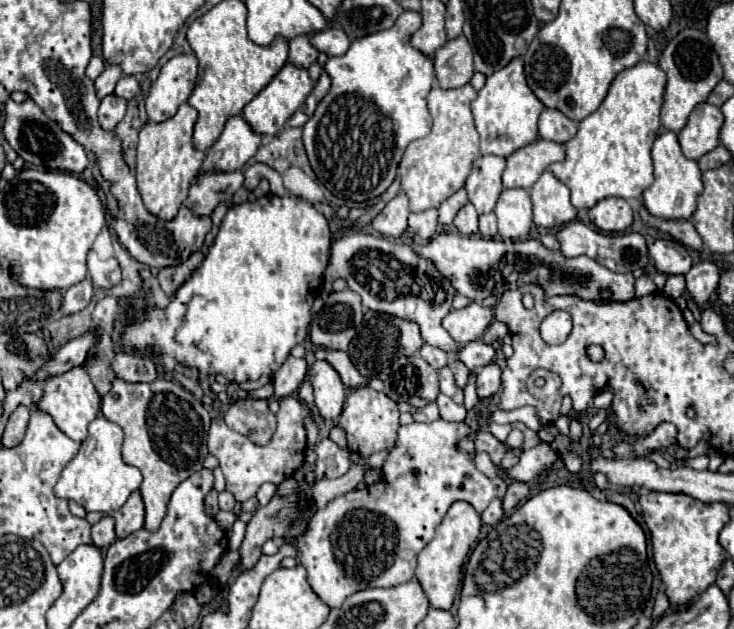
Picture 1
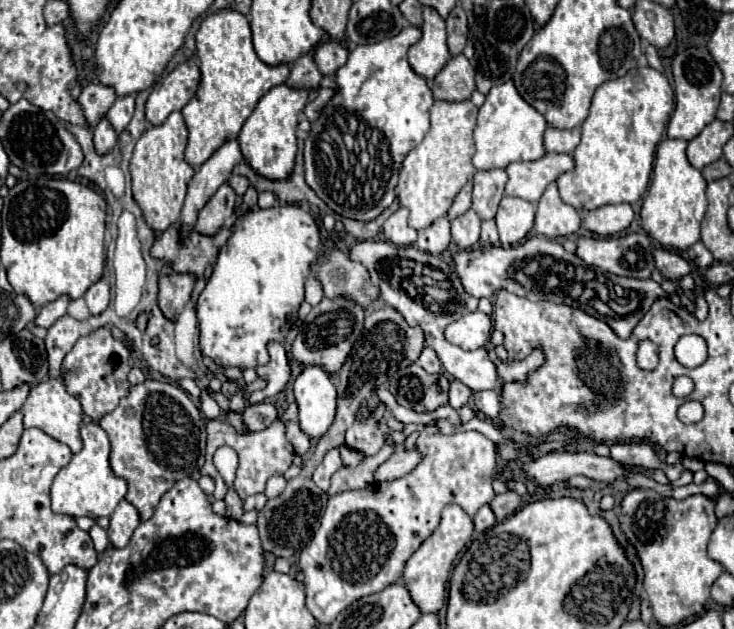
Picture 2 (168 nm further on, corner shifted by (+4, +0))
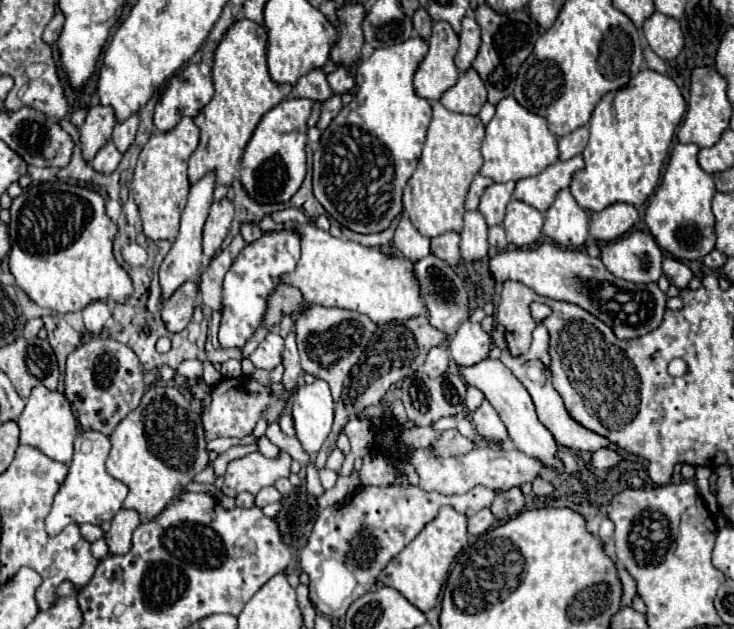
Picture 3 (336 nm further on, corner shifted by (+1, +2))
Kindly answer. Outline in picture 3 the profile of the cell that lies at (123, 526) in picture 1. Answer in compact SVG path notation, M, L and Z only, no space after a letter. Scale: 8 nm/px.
M121 509L113 521L111 529L105 533L105 541L111 555L125 555L131 549L131 535L141 525L139 515L133 509Z

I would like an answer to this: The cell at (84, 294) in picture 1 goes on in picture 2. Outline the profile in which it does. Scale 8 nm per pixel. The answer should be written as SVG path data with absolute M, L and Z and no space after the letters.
M60 295L56 301L52 301L40 309L40 313L34 319L34 325L46 327L46 329L52 327L62 315L66 315L70 303L72 303L72 299L66 299L66 295Z

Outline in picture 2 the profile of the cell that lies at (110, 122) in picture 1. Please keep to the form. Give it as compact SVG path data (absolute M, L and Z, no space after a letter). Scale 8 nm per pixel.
M100 119L94 127L94 145L98 153L108 153L116 145L116 131L108 119Z

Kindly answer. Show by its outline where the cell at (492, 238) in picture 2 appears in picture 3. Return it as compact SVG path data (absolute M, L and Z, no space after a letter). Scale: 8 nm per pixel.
M501 225L489 227L489 245L493 251L503 251L507 247L507 239L505 239L505 231Z

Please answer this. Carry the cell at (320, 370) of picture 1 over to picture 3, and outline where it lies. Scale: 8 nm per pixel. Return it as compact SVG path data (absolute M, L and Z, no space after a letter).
M315 379L311 385L301 385L293 397L291 417L303 451L315 455L331 433L333 399L329 385L321 379Z

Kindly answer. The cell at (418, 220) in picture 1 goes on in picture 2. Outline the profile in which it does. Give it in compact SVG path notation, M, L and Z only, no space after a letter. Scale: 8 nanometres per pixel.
M446 217L436 219L430 227L418 231L416 247L420 251L438 255L448 247L448 243L450 243L450 221Z

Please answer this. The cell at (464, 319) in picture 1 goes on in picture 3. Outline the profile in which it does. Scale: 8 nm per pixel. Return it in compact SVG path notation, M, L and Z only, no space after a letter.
M465 321L459 327L457 335L451 339L449 345L451 357L459 367L469 367L481 359L487 359L489 349L491 349L489 335L481 329L479 323L471 323L471 321Z

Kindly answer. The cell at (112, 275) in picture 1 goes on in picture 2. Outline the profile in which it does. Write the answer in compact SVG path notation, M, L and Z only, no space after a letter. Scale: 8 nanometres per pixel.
M104 277L98 279L94 285L88 287L84 299L86 299L92 315L102 313L108 307L108 303L110 303L110 285L108 285L108 281Z

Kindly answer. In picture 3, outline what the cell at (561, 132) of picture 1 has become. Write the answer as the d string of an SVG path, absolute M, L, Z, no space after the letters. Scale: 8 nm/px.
M579 127L573 133L561 137L559 139L559 159L567 161L567 159L571 159L575 155L581 155L585 145L587 145L587 139L589 139L587 127Z

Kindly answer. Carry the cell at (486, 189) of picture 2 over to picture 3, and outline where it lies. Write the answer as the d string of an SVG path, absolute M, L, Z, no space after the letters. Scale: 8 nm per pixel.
M513 181L511 183L495 183L495 185L487 187L487 191L483 193L481 203L479 203L479 211L485 217L489 227L503 223L507 203L513 197L513 189L515 189Z

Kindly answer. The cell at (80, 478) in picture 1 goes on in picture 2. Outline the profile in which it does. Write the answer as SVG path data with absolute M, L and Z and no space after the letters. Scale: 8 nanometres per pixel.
M84 423L80 429L84 447L76 455L72 455L70 463L62 467L62 471L56 475L52 483L52 511L64 513L70 517L82 517L88 515L92 519L96 517L110 517L116 509L116 505L124 499L128 491L126 479L120 479L110 469L110 441L106 431L96 423Z

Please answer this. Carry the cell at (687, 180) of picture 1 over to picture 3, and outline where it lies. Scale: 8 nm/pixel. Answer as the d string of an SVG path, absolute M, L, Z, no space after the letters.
M677 143L673 147L663 181L645 213L645 223L655 241L679 261L703 261L703 257L715 249L715 217L711 213L711 201L717 189L713 177L699 167L697 151L699 147L693 143Z

